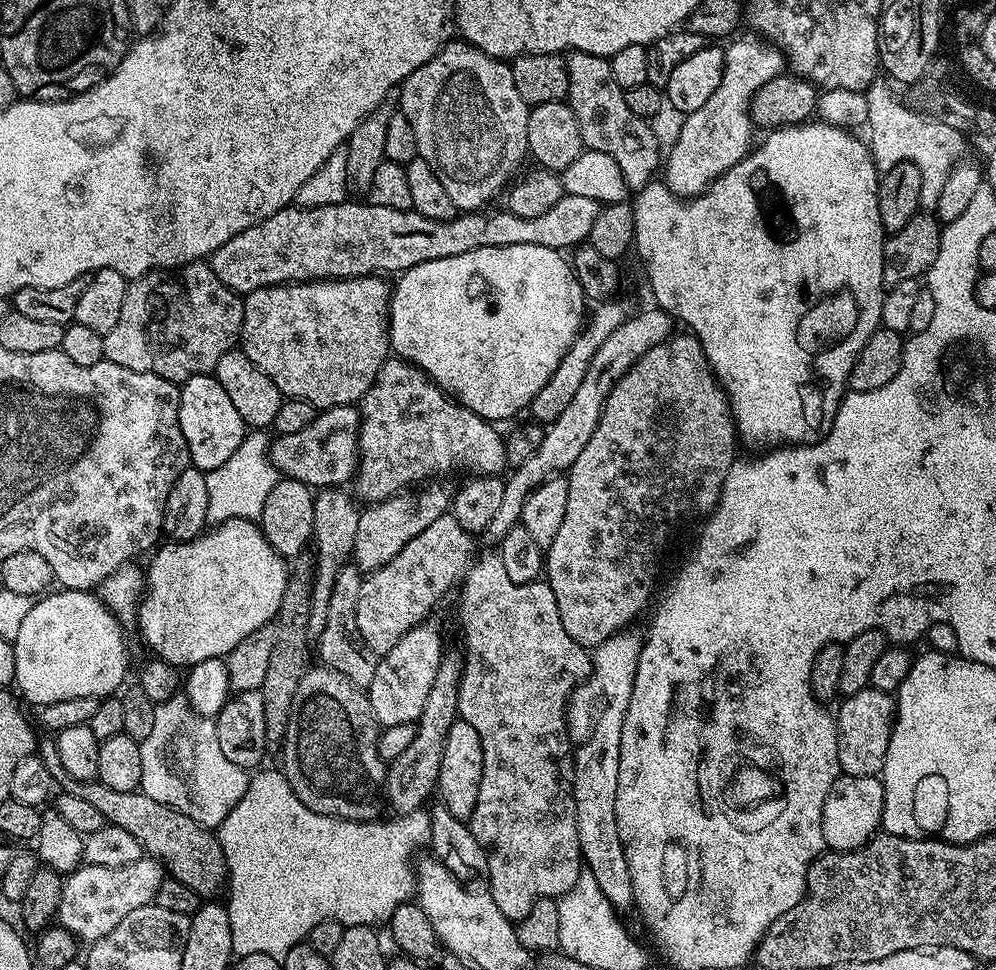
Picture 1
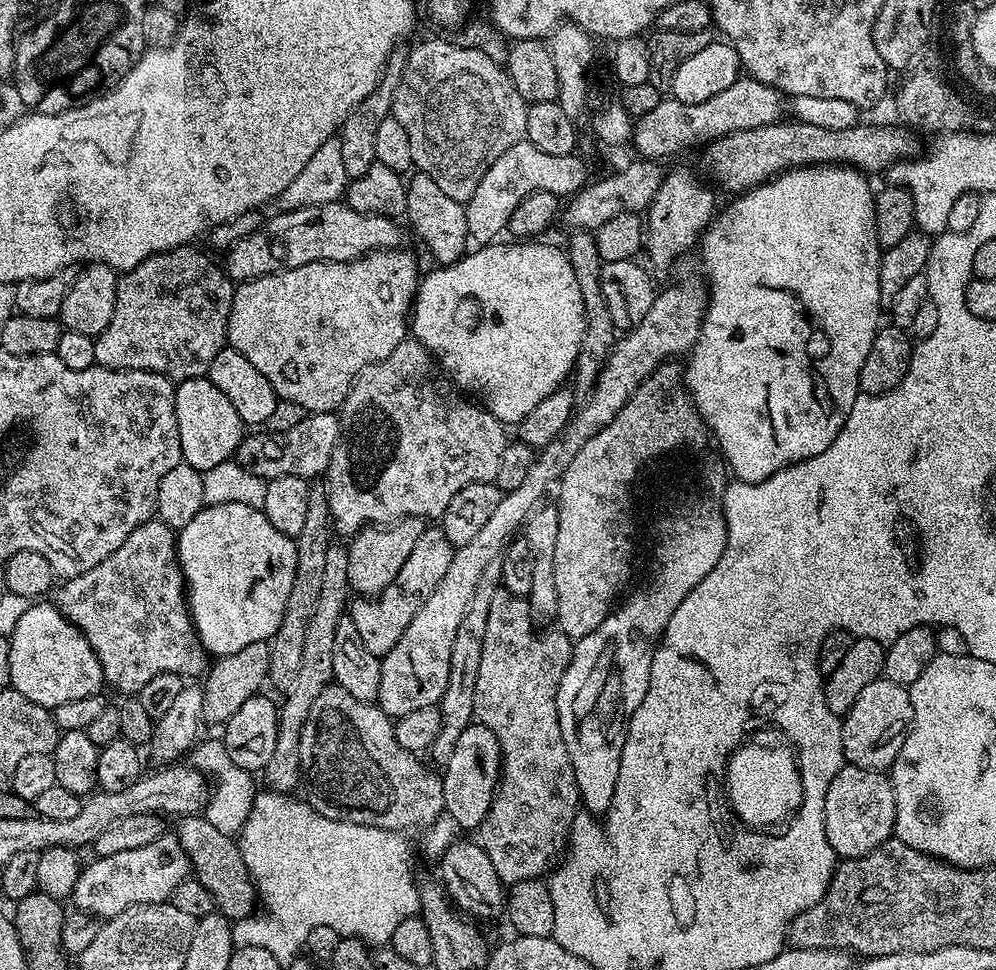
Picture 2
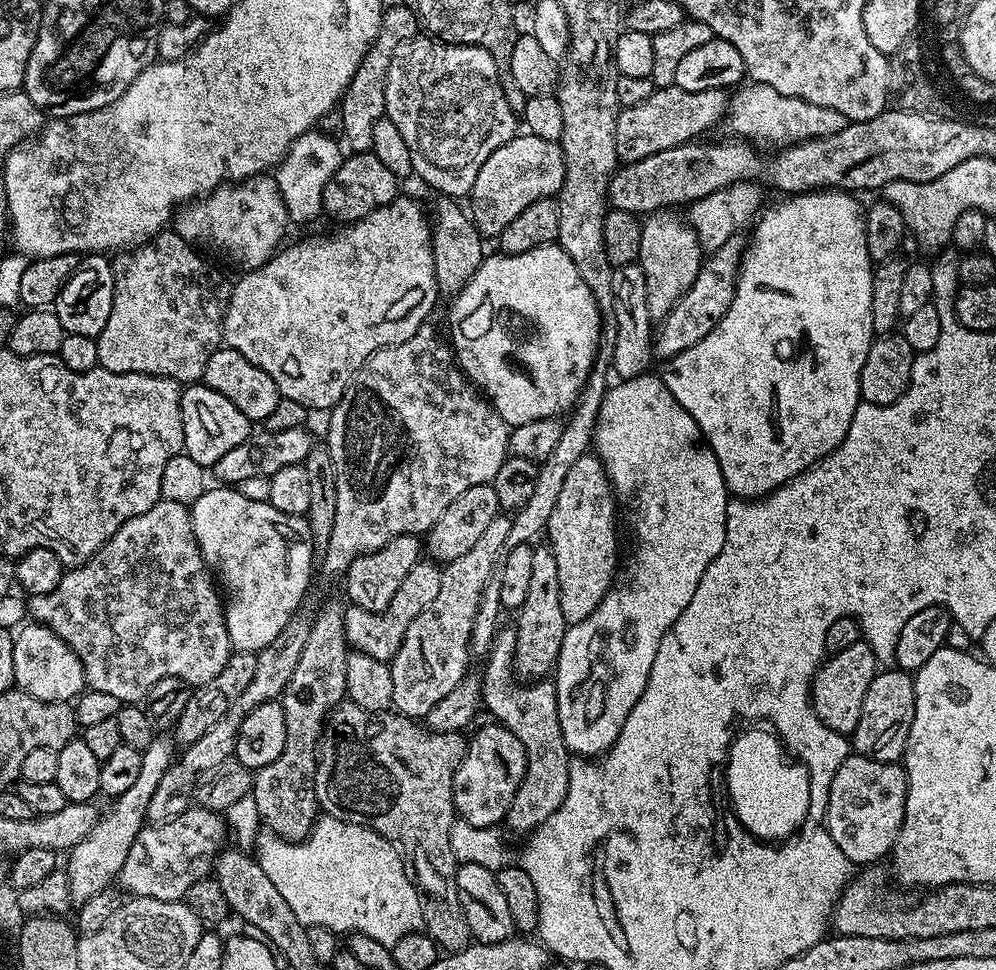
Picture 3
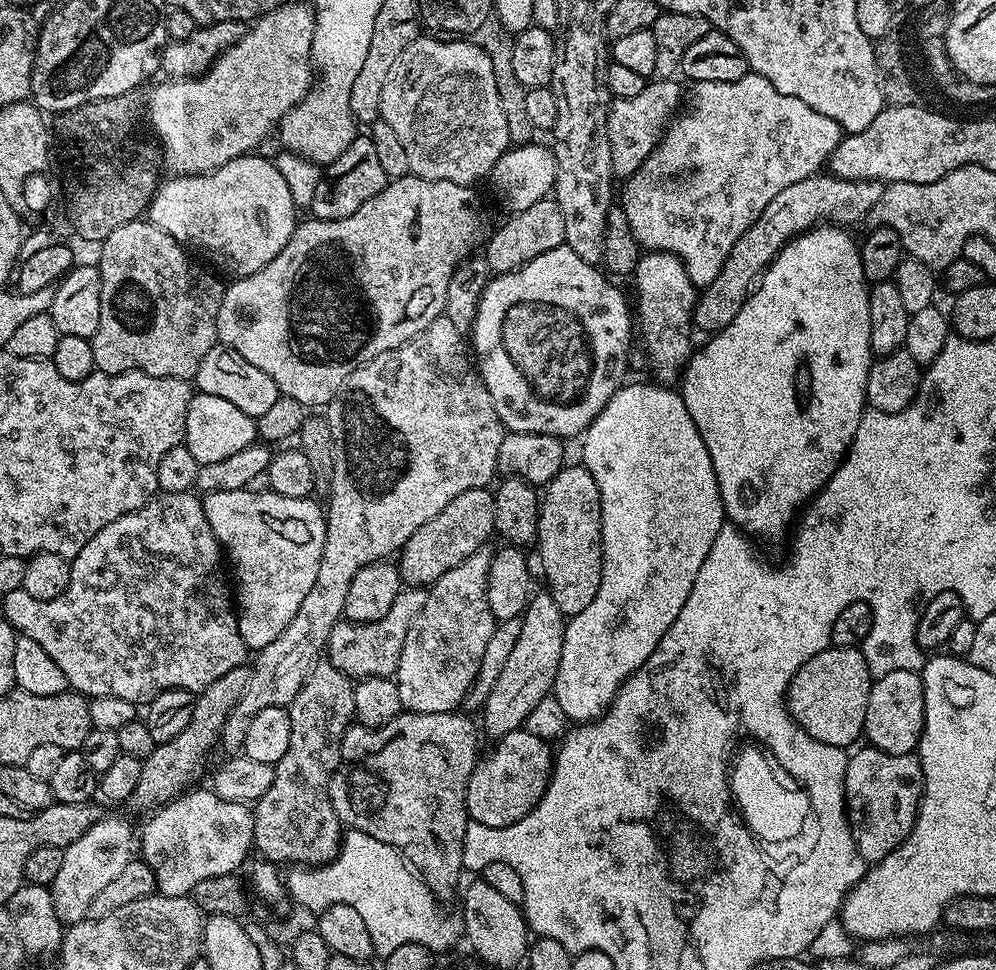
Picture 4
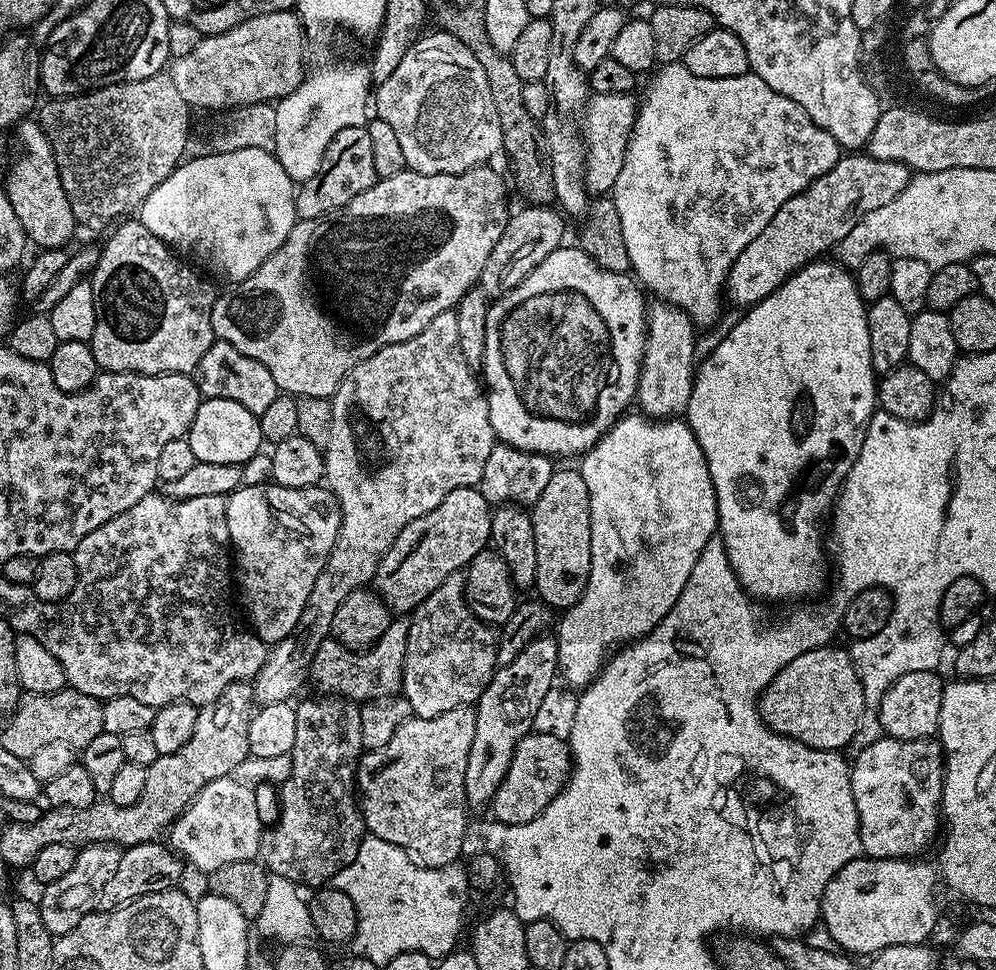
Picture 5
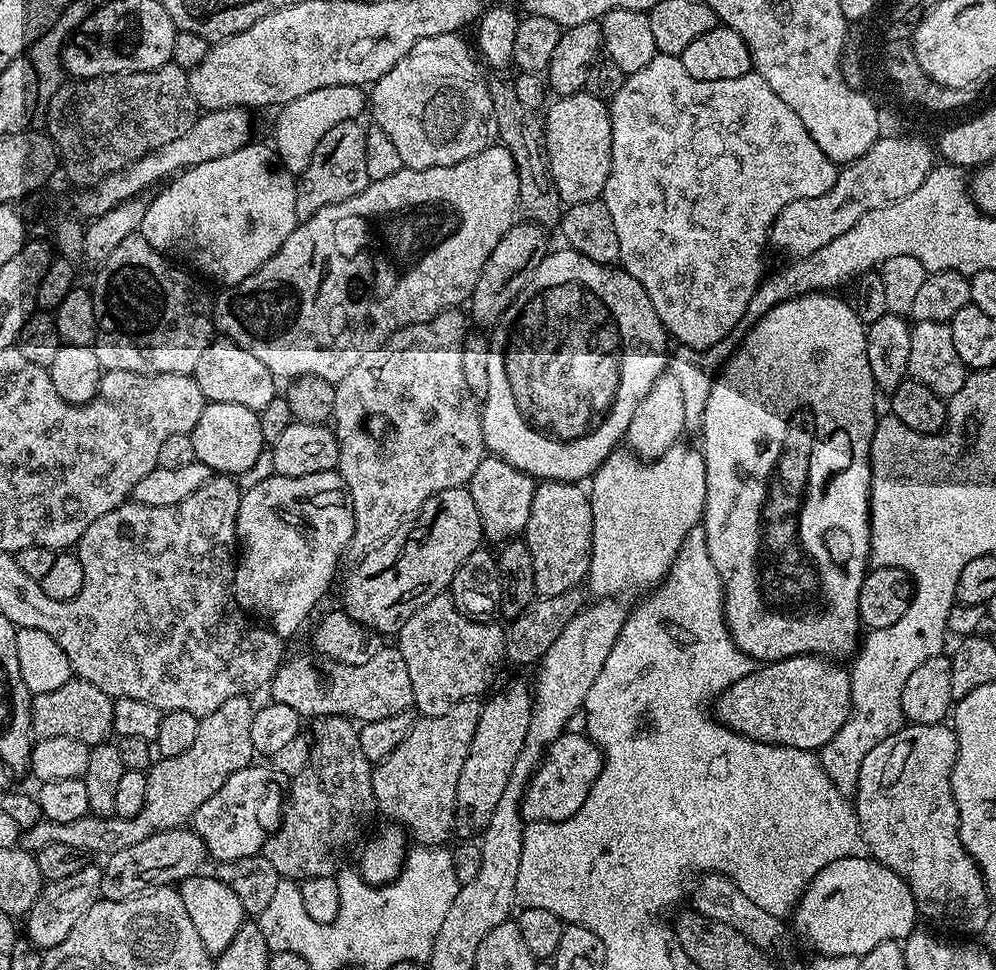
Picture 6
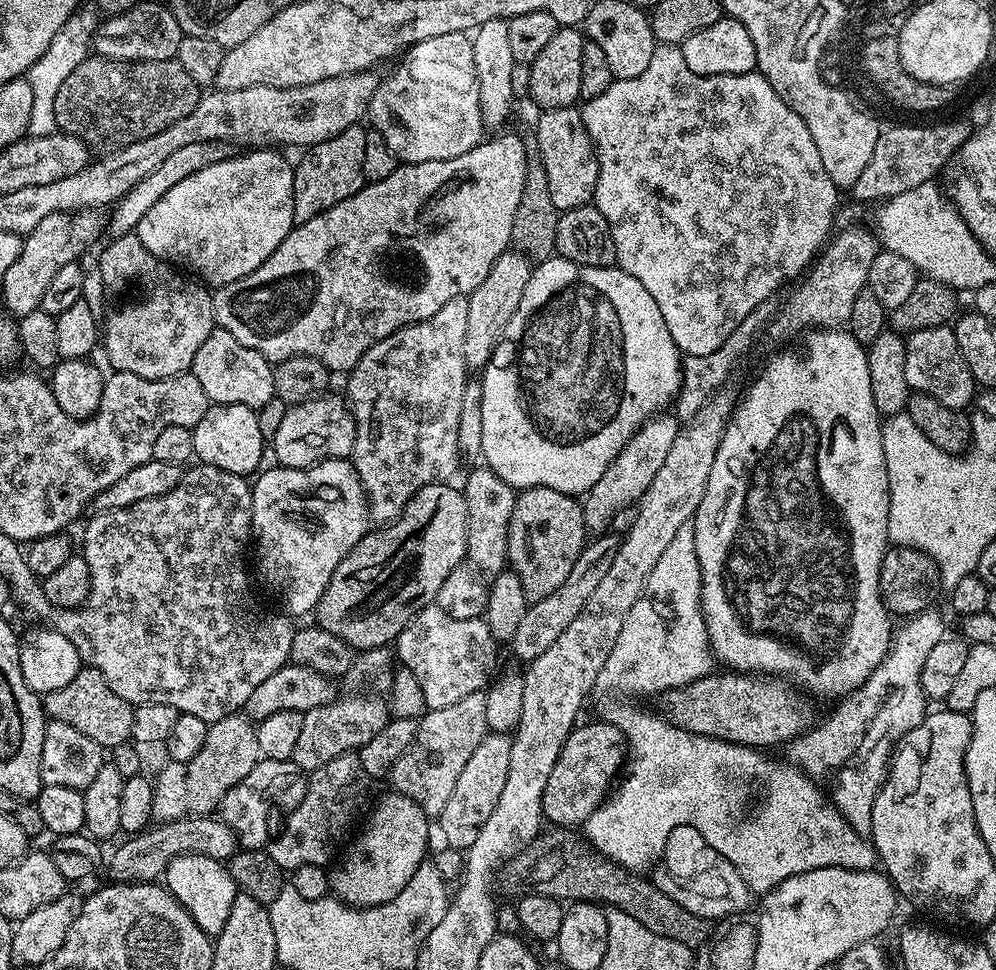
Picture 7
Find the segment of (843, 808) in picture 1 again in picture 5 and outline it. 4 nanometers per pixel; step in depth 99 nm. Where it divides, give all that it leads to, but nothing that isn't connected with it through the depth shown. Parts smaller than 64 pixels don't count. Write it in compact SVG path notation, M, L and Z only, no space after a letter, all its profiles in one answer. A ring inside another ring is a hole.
M893 736L879 738L873 744L868 744L856 756L856 761L851 761L852 786L854 794L854 806L857 807L858 822L860 823L860 838L863 848L863 855L874 860L885 860L894 858L895 860L907 860L919 857L932 844L932 839L937 839L938 829L942 824L942 809L940 799L944 793L944 750L940 747L940 741L936 738L926 740L896 740Z

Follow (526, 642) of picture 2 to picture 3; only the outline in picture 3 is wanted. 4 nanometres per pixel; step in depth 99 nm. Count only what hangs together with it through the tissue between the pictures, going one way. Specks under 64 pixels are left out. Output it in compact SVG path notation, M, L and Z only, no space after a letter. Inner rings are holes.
M504 626L492 639L492 651L486 657L488 666L482 671L483 707L493 721L510 730L525 746L526 770L513 804L508 810L507 826L516 832L530 834L539 824L546 822L550 814L562 806L570 782L570 750L562 738L562 726L558 722L556 685L545 678L535 682L521 682L514 675L512 659L516 653L516 629Z

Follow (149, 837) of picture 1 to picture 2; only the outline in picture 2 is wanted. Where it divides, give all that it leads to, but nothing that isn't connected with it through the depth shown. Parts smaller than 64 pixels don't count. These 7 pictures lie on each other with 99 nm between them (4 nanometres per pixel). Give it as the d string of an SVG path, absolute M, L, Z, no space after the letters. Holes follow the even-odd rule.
M202 814L183 817L177 824L180 825L174 828L174 832L186 850L194 879L210 890L218 911L233 922L253 915L258 908L258 889L250 878L250 870L246 870L246 862L242 862L239 843L233 837L221 834L215 826L210 826Z

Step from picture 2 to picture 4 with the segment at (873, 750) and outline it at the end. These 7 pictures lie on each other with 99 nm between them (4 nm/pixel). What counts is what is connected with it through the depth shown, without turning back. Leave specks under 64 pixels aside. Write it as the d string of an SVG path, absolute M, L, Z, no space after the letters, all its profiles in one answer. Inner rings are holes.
M890 670L890 674L873 679L870 702L866 702L864 736L871 747L886 754L906 754L917 751L924 729L924 678L919 671Z

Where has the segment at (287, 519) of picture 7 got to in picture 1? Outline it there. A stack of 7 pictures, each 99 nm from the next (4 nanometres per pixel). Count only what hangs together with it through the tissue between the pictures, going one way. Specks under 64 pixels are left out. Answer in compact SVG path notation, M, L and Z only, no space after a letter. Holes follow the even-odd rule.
M230 518L209 527L193 540L161 543L150 559L138 613L138 629L159 659L181 670L210 658L228 657L242 638L273 623L282 606L282 594L286 594L290 571L285 557L279 556L274 546L270 546L259 523L242 518Z

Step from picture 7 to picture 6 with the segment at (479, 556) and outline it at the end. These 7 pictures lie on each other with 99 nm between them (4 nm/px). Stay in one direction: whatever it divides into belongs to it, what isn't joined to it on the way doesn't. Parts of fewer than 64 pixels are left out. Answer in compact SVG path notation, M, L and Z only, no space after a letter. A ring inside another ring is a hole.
M485 455L484 460L478 462L478 470L474 470L466 487L470 498L474 498L474 506L478 506L478 518L482 522L484 540L489 545L503 545L523 533L536 485L537 481L533 477L494 455Z

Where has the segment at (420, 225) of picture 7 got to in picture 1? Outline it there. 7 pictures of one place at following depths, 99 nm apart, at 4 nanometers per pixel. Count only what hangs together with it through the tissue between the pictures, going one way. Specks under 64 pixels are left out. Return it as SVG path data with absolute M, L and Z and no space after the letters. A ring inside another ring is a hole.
M380 274L371 276L351 276L345 280L305 280L290 284L271 284L268 288L259 288L247 293L243 297L244 317L242 318L242 330L240 331L239 347L278 386L281 397L293 400L305 400L310 402L318 410L326 408L337 408L343 404L355 405L363 400L364 395L370 390L378 370L384 365L385 360L390 356L390 341L388 339L388 306L390 303L390 284L387 284L385 277Z

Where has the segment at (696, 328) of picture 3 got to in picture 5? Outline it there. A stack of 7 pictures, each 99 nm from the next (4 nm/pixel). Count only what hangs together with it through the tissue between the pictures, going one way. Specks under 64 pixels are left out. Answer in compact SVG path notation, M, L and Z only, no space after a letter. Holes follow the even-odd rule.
M844 154L822 178L810 182L806 190L794 194L790 202L770 218L766 230L738 254L734 266L730 266L726 285L726 300L729 305L737 304L740 310L762 302L778 290L792 274L813 260L823 257L827 250L836 245L854 230L854 226L870 210L894 202L902 190L906 190L910 169L902 162L886 162L867 154Z

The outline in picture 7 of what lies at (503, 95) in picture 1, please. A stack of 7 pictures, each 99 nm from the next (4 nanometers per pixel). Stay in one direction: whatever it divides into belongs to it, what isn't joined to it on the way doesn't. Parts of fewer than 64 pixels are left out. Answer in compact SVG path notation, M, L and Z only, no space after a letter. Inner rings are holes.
M469 33L426 38L426 42L418 42L407 49L399 60L400 65L388 77L385 75L381 79L367 111L370 120L372 116L371 127L382 134L386 146L390 146L397 161L417 164L458 158L458 154L466 154L485 139L486 129L478 102L478 74L474 70L474 46Z

